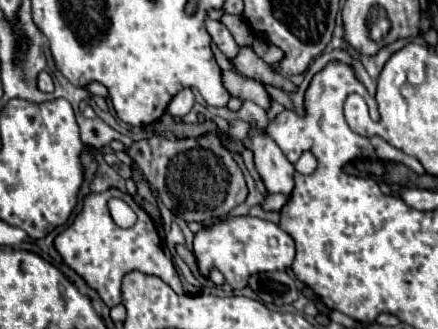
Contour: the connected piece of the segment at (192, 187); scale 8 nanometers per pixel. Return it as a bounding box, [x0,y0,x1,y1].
[128,134,248,222]

